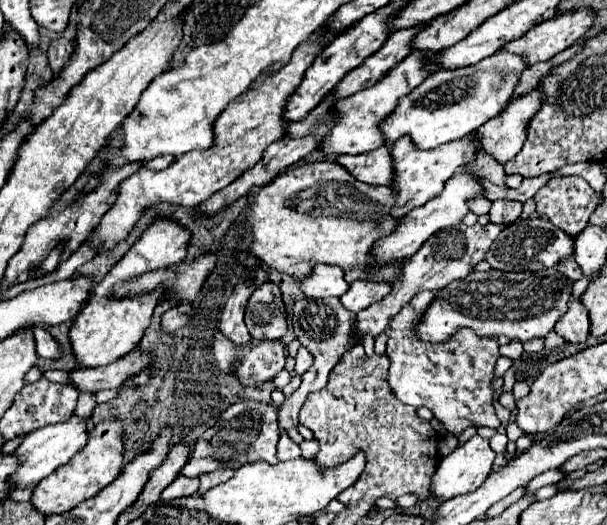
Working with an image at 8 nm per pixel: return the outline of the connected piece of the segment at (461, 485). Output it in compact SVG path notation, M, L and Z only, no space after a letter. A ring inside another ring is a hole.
M478 434L472 436L468 442L460 444L452 454L448 454L440 460L440 464L432 476L434 496L438 496L440 500L450 500L458 494L466 494L466 492L476 490L486 480L486 476L490 474L494 458L496 458L496 452L490 448L490 440L480 438Z

